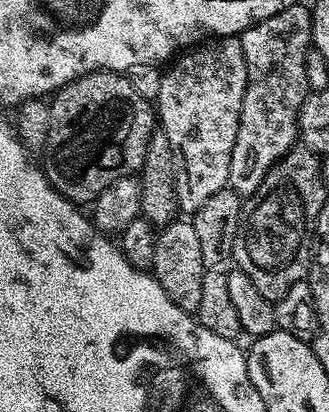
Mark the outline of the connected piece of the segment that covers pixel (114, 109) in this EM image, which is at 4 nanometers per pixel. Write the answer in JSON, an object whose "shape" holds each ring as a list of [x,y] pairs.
{"shape":[[[92,71],[87,73],[56,92],[52,96],[49,108],[51,109],[51,129],[47,133],[47,141],[43,148],[43,155],[49,158],[49,164],[44,164],[43,170],[45,176],[49,179],[49,184],[60,195],[70,199],[72,203],[89,205],[92,204],[94,199],[99,197],[99,193],[103,193],[103,189],[107,189],[107,185],[111,185],[117,179],[136,176],[140,172],[143,161],[147,157],[147,147],[155,130],[155,107],[150,100],[139,97],[139,93],[135,93],[135,88],[132,87],[131,81],[124,74],[115,71]]]}

